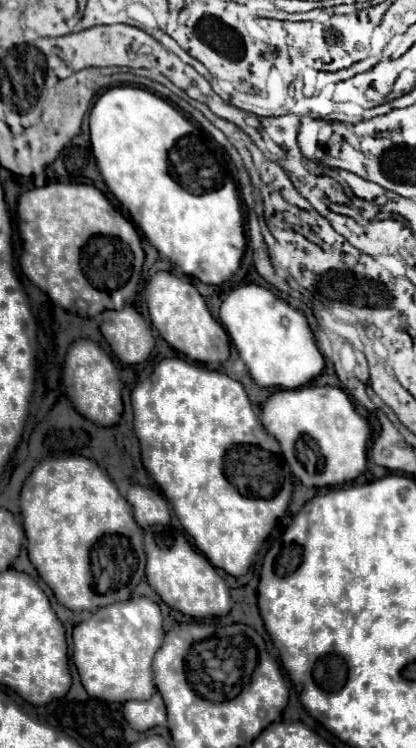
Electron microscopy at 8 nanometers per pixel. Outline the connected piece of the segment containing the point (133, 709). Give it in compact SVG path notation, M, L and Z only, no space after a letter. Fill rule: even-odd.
M155 692L151 696L151 700L145 700L145 702L137 702L137 700L125 702L123 714L125 714L125 720L129 722L129 726L135 728L137 732L145 732L149 728L163 726L167 722L165 704L163 704L163 698L159 696L159 692Z

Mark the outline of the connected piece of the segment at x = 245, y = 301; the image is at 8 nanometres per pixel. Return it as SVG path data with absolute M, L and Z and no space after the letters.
M247 284L231 290L219 308L219 318L259 386L291 390L321 374L323 356L317 350L307 318L281 298L273 296L267 288Z

